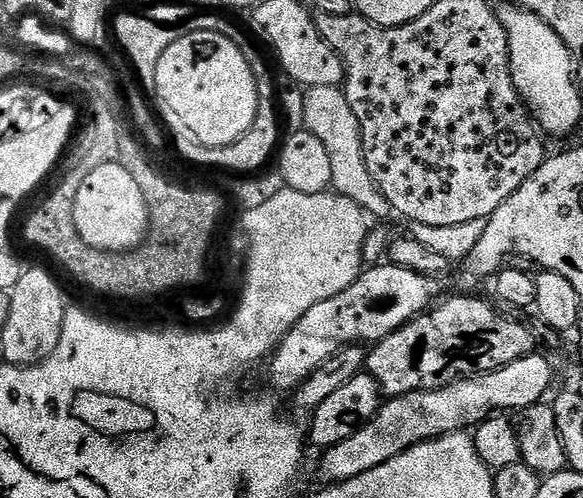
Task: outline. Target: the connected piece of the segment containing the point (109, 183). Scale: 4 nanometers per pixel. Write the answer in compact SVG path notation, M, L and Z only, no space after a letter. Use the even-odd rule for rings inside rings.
M125 164L96 167L80 183L75 199L75 225L84 243L105 253L133 251L146 240L148 218L143 188L137 185Z

